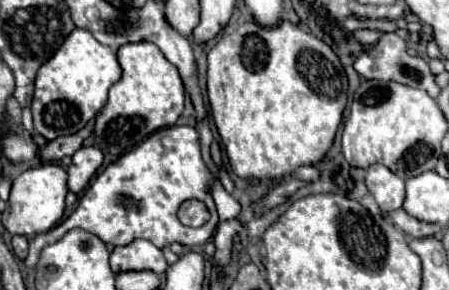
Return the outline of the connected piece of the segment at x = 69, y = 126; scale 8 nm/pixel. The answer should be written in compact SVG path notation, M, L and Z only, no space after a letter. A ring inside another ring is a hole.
M74 29L50 61L36 75L36 91L32 99L32 115L36 131L52 141L62 135L74 135L92 121L108 101L110 87L120 81L122 67L108 47L98 43L90 31Z

